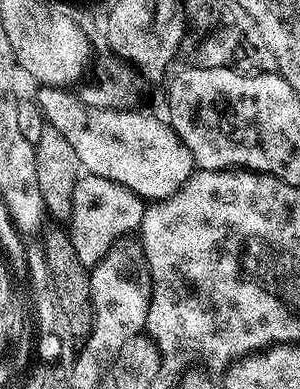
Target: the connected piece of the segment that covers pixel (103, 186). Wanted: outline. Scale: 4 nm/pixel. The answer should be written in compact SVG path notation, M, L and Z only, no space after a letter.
M93 173L81 175L76 180L72 196L72 213L66 222L70 243L74 243L78 259L82 259L82 263L89 267L97 265L107 255L113 242L139 230L145 208L145 202L140 196L122 187L122 183L102 179Z

